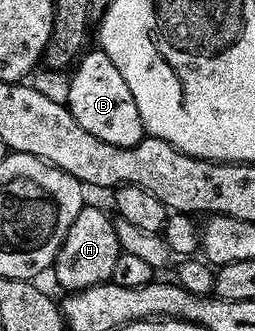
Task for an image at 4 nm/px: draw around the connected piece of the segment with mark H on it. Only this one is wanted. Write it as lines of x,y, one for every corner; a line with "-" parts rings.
87,204
80,211
80,215
76,215
72,227
68,227
68,235
64,235
64,243
52,266
52,274
54,273
62,291
104,285
113,278
120,250
114,217
107,213
94,205

